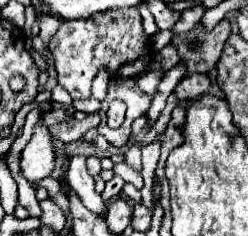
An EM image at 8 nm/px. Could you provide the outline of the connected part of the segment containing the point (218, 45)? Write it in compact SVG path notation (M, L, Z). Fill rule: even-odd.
M221 19L221 23L211 33L205 33L203 27L197 25L189 33L175 35L171 43L177 45L181 61L193 63L193 73L209 73L215 67L217 59L221 57L223 45L229 35L231 35L231 23L229 19Z

